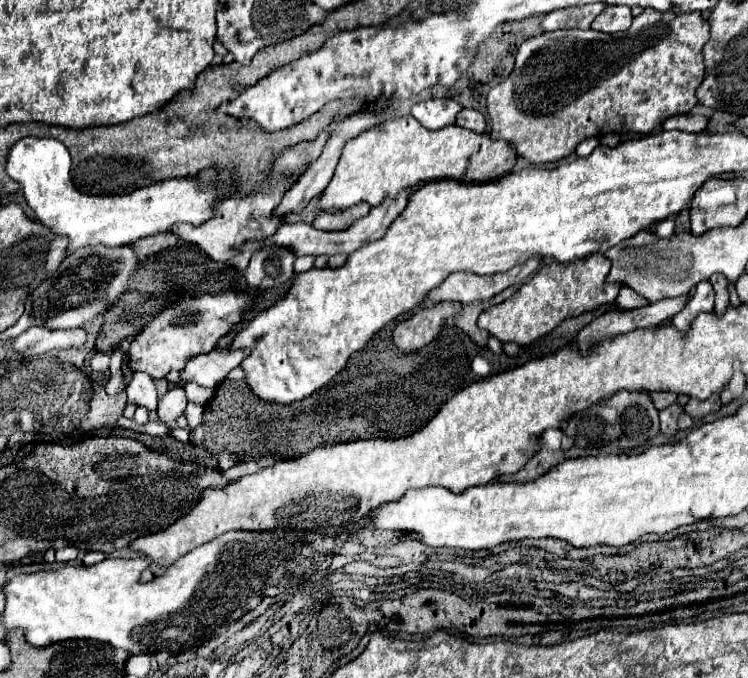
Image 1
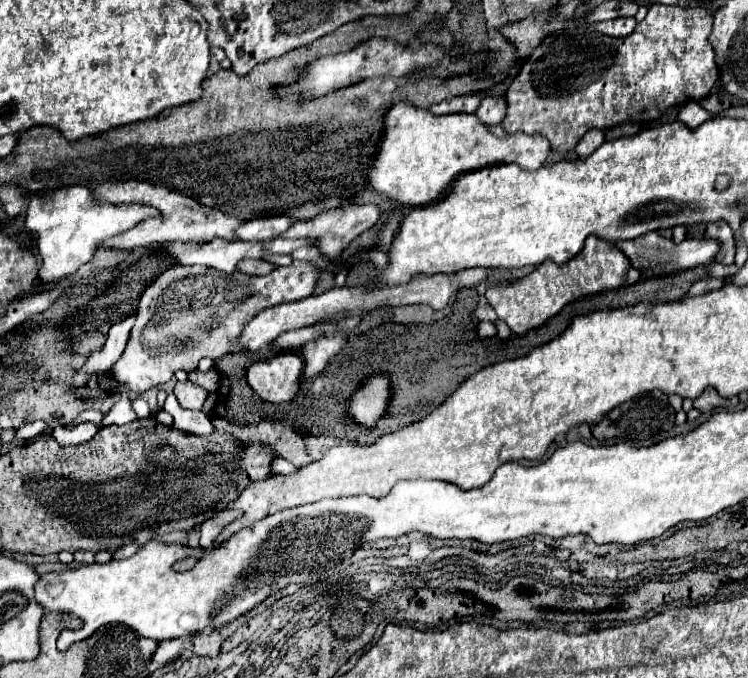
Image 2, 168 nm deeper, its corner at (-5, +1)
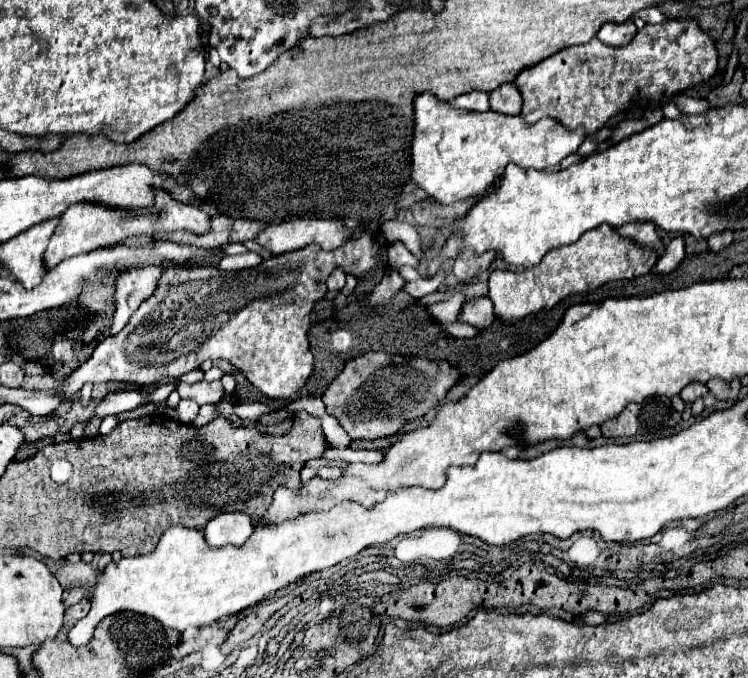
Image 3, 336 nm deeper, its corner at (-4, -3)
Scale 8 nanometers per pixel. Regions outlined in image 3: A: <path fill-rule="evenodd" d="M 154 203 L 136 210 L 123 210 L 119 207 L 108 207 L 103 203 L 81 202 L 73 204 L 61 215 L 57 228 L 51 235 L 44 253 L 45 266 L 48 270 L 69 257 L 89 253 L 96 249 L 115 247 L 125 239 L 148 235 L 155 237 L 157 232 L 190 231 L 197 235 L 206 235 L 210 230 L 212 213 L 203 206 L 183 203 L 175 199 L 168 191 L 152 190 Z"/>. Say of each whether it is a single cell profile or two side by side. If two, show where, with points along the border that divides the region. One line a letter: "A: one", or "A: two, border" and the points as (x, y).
A: one

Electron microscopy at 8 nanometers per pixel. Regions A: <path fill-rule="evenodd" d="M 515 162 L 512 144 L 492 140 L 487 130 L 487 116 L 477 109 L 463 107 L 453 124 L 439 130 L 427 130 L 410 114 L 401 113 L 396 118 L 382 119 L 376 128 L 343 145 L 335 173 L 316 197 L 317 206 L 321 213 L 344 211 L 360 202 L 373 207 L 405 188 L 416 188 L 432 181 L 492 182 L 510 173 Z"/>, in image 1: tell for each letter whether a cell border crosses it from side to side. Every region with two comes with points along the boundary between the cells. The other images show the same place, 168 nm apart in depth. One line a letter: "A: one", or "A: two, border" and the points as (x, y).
A: two, border (453, 123), (478, 133), (487, 132)

